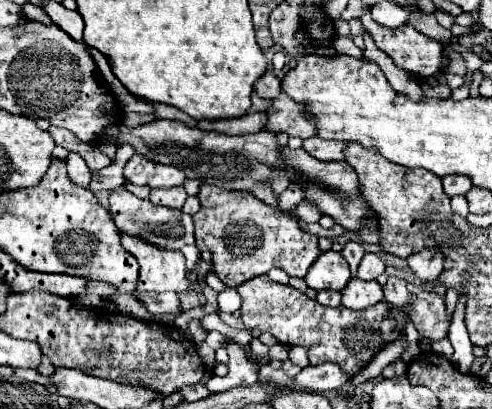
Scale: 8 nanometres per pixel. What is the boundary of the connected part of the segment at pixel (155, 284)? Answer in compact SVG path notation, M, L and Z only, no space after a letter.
M121 234L121 244L139 262L137 290L147 290L147 292L191 290L183 254L171 250L155 250L155 246L147 246L147 242L139 242L139 238L127 238L125 234Z

